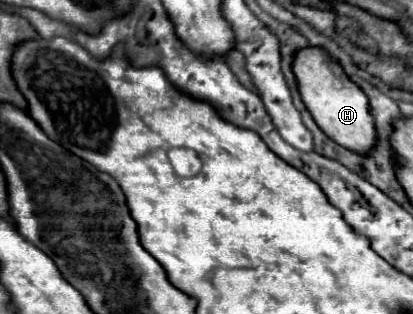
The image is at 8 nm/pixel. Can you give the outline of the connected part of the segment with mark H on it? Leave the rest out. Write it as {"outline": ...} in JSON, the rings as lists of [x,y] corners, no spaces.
{"outline":[[[302,49],[294,59],[294,75],[306,109],[312,113],[316,125],[338,145],[352,149],[354,153],[366,153],[376,145],[376,123],[370,113],[370,103],[364,91],[348,79],[342,67],[324,49]]]}

